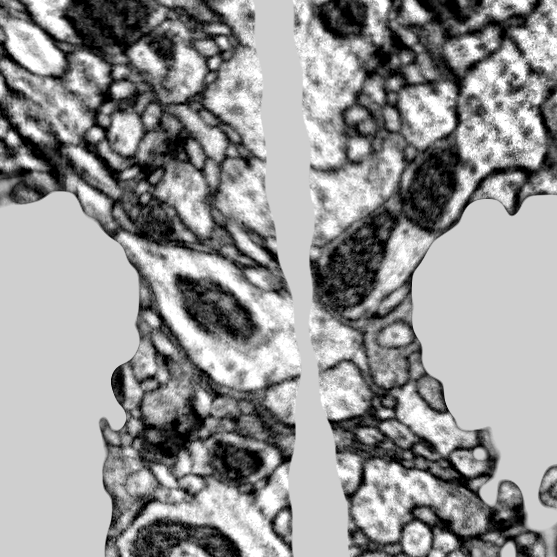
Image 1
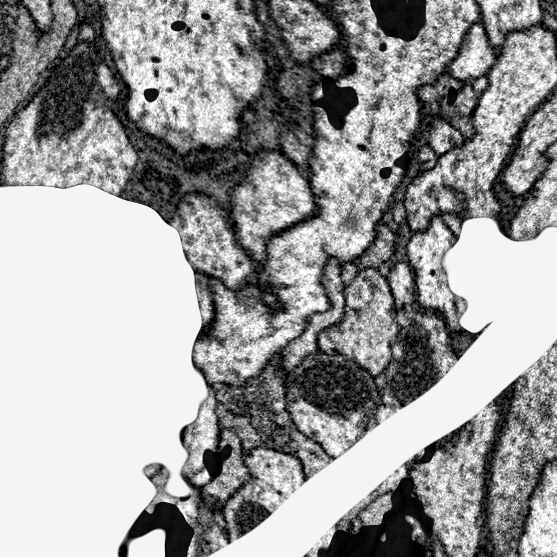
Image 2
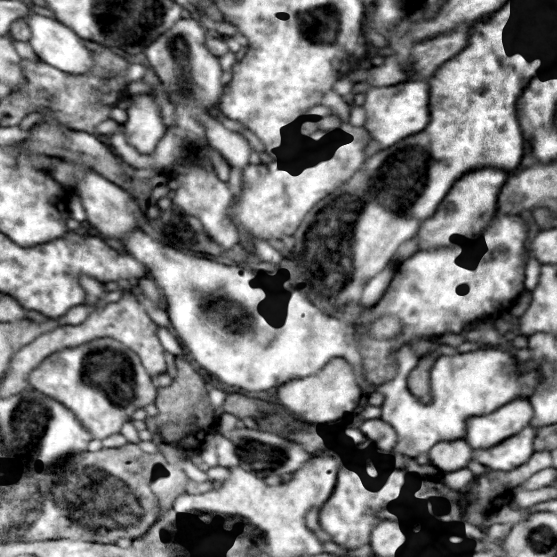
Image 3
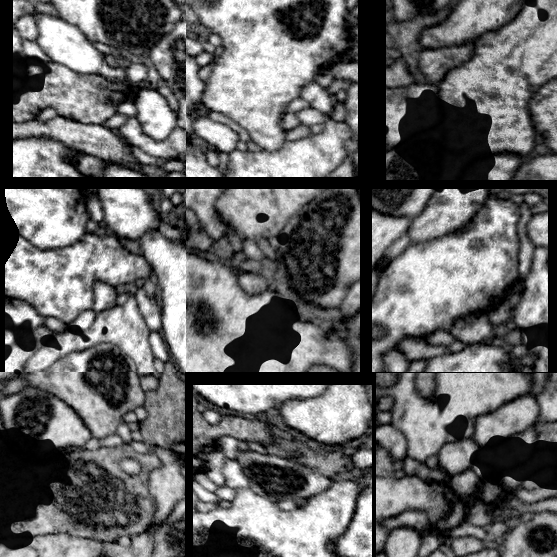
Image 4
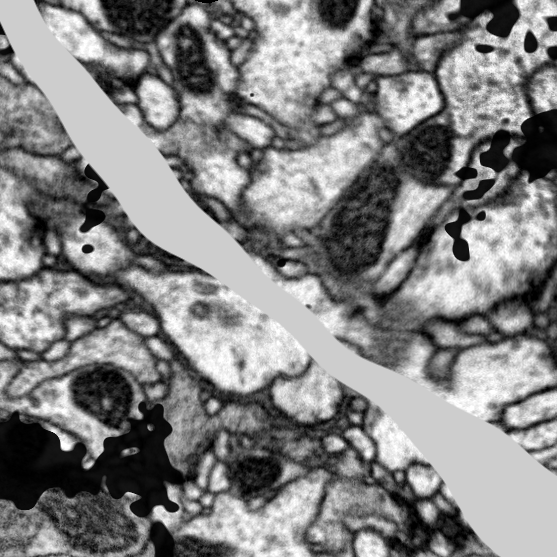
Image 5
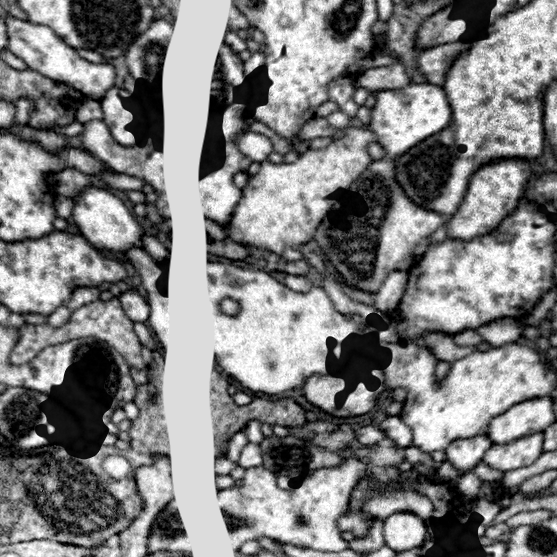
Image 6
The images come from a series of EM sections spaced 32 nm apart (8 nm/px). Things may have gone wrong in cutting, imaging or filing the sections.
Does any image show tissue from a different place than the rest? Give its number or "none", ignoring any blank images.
2

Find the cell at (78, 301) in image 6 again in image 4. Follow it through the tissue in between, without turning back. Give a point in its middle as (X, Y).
(105, 298)

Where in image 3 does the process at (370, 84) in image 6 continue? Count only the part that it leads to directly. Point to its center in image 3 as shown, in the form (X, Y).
(391, 74)

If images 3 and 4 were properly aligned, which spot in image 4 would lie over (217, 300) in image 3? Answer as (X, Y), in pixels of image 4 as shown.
(193, 301)

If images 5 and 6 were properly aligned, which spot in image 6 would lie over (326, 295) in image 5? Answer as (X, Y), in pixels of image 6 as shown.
(335, 310)

